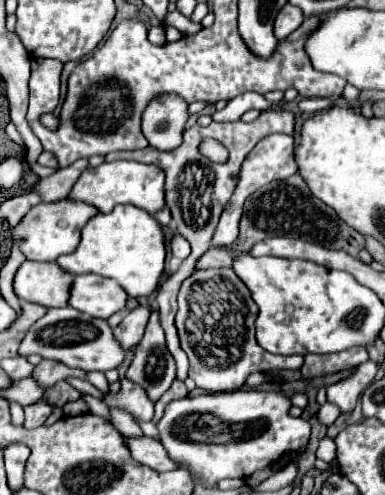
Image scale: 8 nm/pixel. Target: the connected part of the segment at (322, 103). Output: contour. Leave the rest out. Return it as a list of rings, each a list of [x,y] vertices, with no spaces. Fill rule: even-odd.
[[[305,98],[298,103],[298,107],[303,113],[314,114],[323,109],[328,109],[332,105],[330,98]]]

